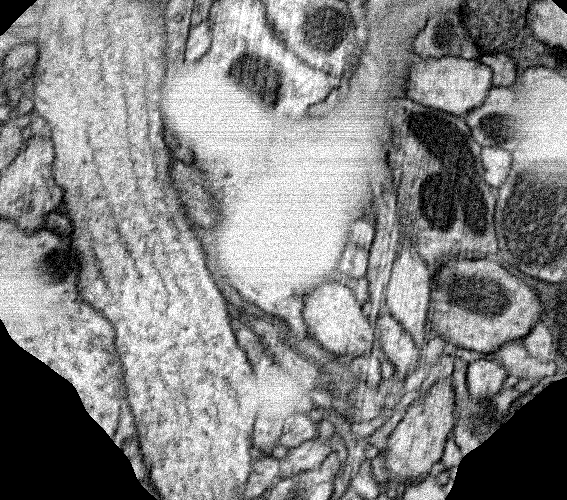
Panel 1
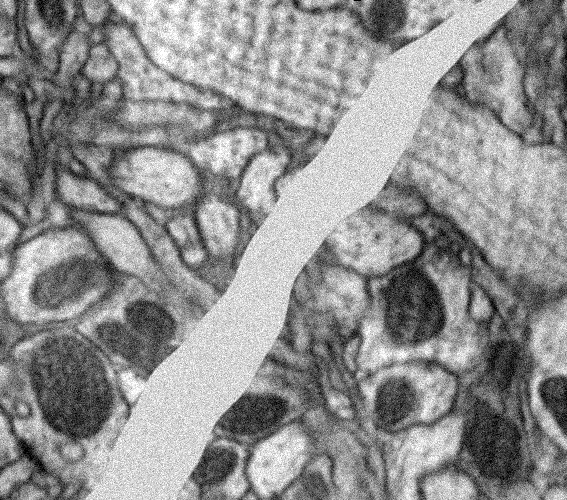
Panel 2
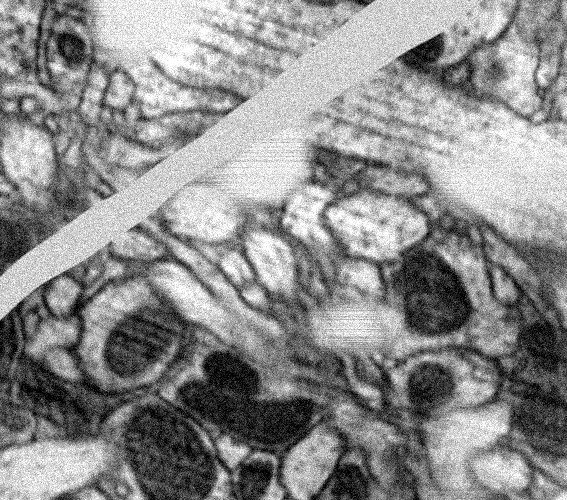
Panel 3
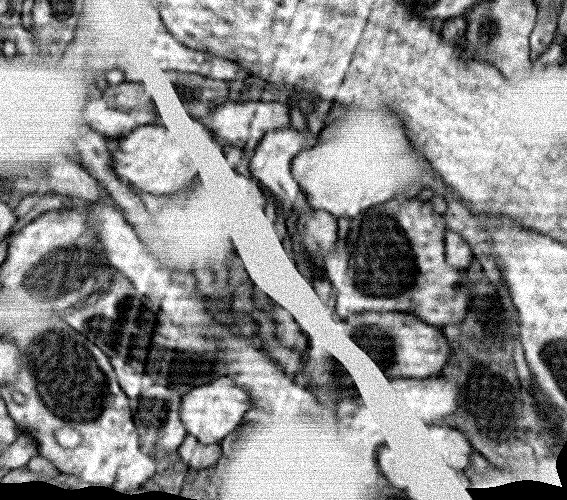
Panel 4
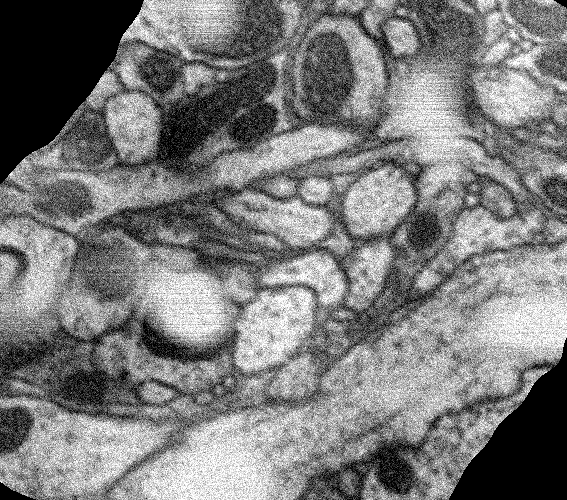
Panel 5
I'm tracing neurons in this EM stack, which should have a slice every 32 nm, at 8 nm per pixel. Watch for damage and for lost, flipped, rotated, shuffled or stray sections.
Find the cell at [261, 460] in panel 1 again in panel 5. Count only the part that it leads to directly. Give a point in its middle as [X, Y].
[553, 230]

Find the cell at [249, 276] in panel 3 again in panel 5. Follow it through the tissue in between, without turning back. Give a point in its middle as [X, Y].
[314, 191]

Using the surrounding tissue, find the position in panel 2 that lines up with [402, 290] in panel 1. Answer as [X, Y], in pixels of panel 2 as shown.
[123, 238]

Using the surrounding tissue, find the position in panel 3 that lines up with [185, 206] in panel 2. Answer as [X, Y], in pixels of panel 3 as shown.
[229, 238]

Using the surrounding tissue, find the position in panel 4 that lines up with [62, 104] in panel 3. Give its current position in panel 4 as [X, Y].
[43, 55]

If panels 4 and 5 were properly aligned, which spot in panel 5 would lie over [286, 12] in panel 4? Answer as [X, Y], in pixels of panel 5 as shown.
[445, 355]

